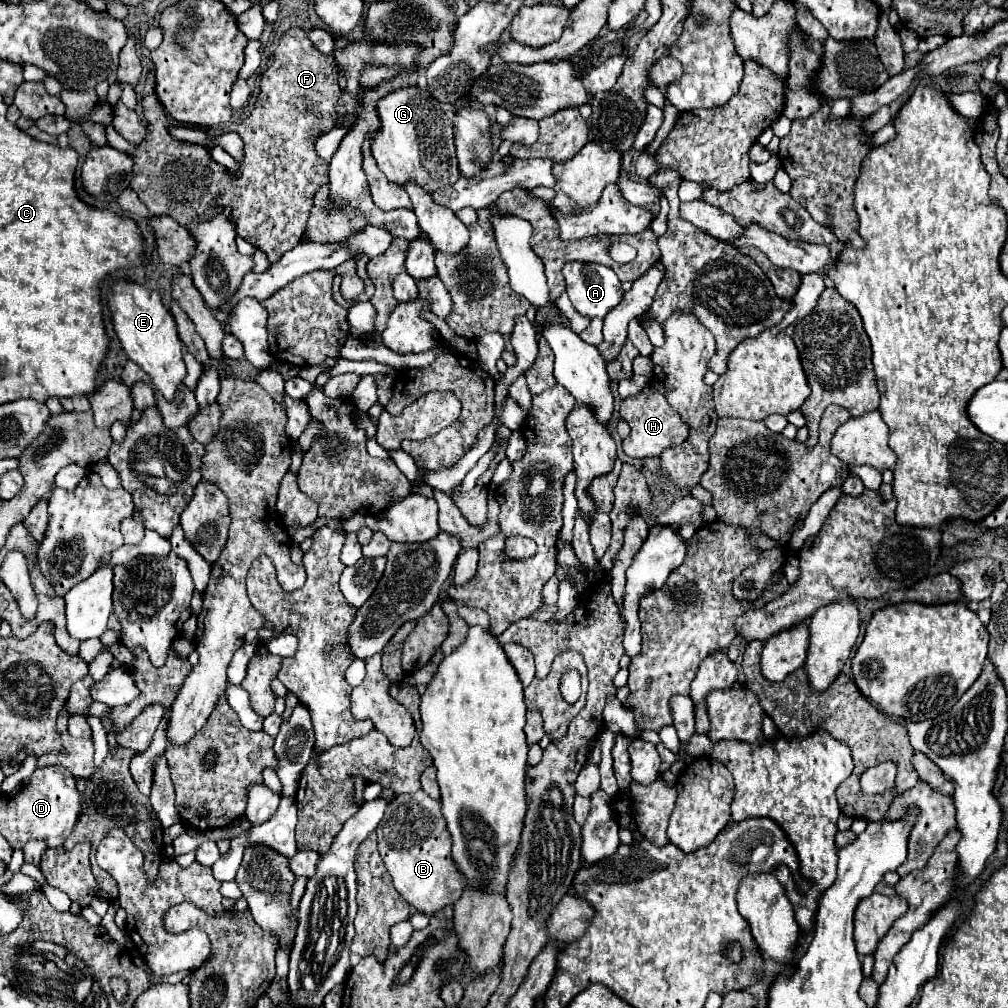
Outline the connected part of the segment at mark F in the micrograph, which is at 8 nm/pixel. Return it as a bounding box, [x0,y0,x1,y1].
[131,28,341,262]

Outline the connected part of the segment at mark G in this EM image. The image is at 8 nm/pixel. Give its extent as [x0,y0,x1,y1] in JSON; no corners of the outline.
[371,86,459,194]

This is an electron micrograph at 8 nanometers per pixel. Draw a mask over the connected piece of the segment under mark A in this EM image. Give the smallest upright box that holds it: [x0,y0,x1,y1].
[563,262,623,316]

